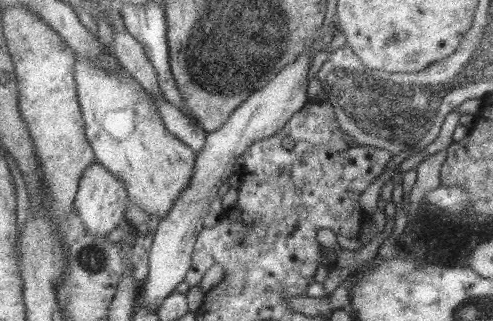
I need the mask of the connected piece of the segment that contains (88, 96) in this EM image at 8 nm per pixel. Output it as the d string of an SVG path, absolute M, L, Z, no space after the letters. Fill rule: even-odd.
M75 53L75 88L79 107L83 114L85 136L95 152L95 160L101 166L114 174L123 184L128 196L128 204L134 204L145 211L149 217L163 219L175 206L183 191L190 187L192 174L196 163L196 153L187 147L173 133L169 133L165 123L159 117L159 109L155 107L154 99L137 83L127 69L119 63L115 71L105 73L101 67L85 59L83 55Z

